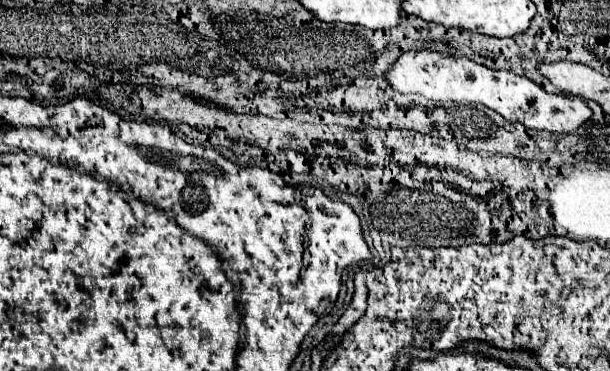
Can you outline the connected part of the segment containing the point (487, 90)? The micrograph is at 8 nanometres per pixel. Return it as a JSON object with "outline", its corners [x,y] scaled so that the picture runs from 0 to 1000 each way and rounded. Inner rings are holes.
{"outline":[[[710,137],[661,143],[634,191],[634,218],[654,251],[684,251],[710,272],[789,278],[825,310],[831,326],[851,326],[867,348],[887,348],[900,358],[943,358],[972,315],[962,278],[949,261],[907,256],[864,208],[851,208],[834,191],[808,191],[769,159],[726,154]]]}

